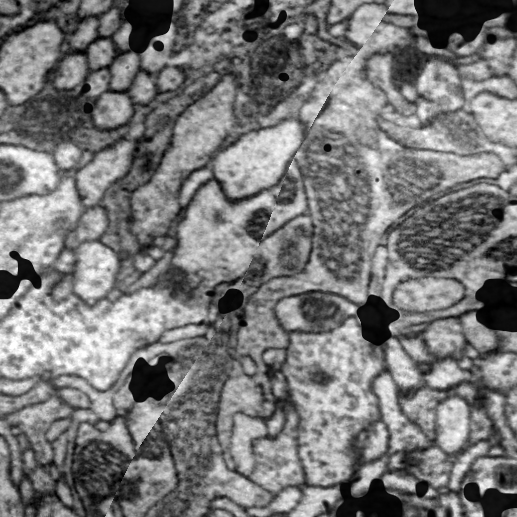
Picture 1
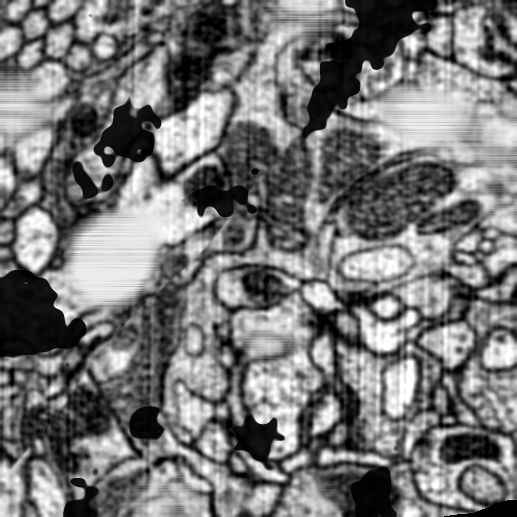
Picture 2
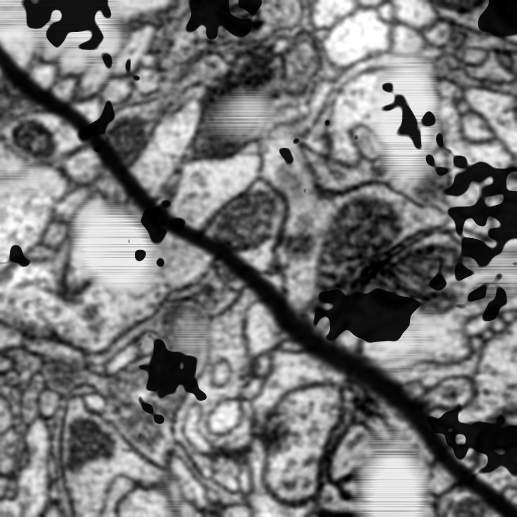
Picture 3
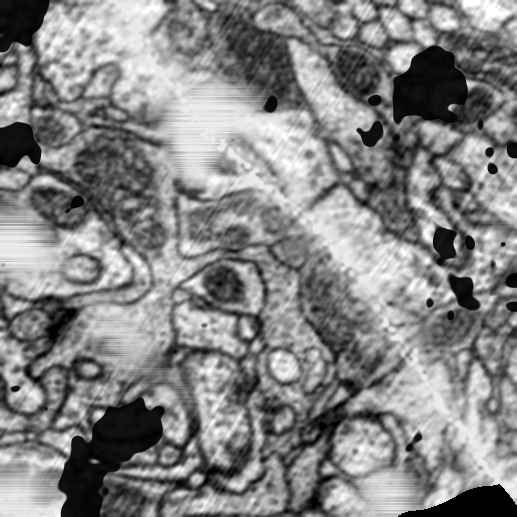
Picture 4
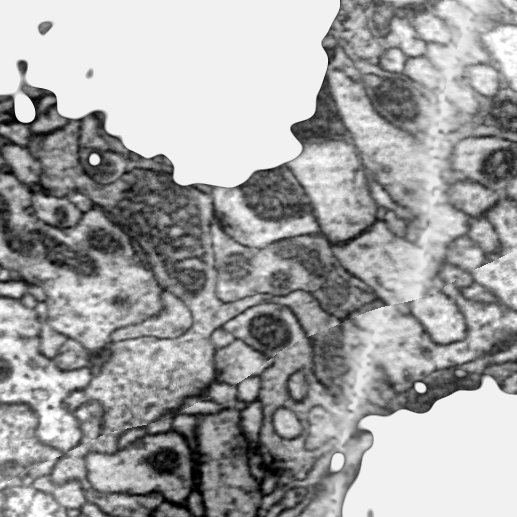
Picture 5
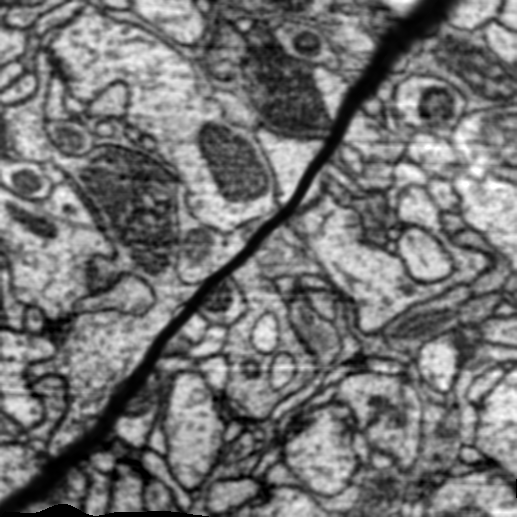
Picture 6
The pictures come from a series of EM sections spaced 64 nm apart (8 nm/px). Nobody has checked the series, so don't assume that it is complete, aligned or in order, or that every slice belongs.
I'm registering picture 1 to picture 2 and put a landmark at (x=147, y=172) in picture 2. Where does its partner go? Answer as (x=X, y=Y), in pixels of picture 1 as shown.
(x=205, y=211)

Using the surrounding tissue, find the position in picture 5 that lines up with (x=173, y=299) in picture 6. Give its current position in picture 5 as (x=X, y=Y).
(x=210, y=324)

